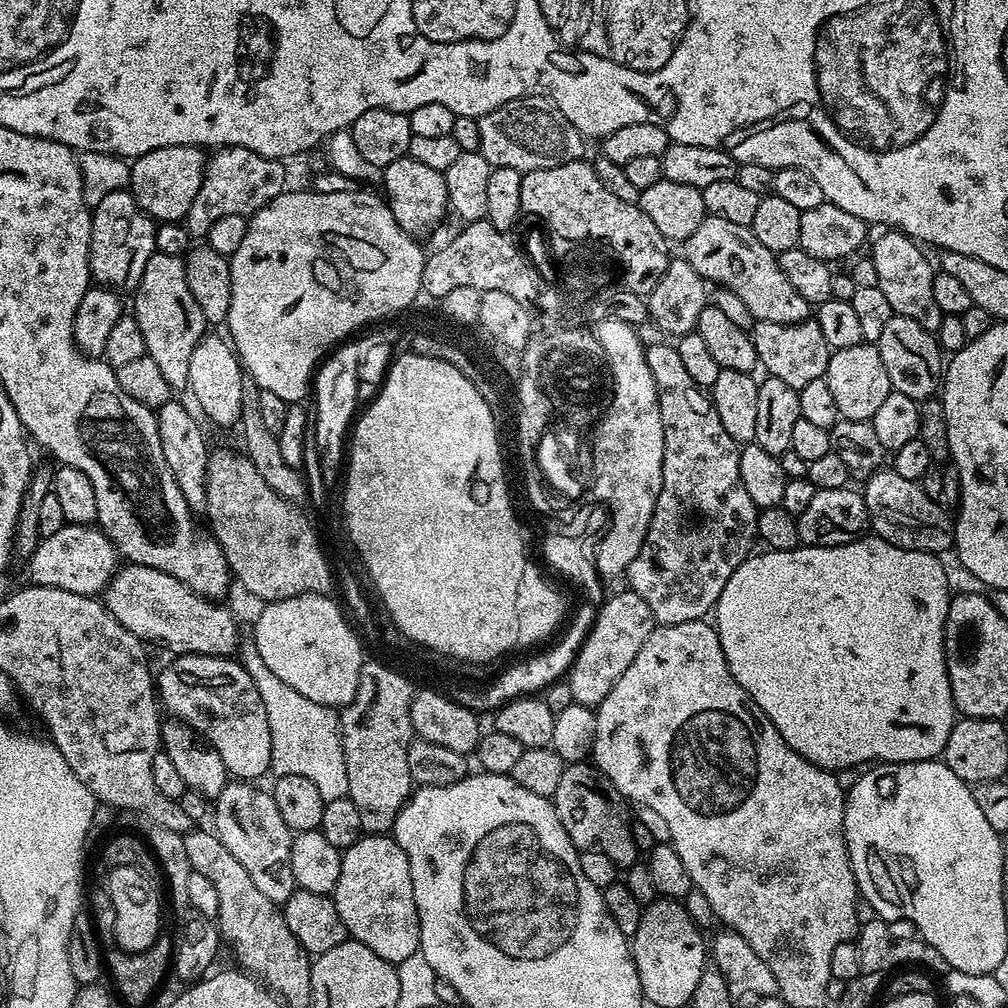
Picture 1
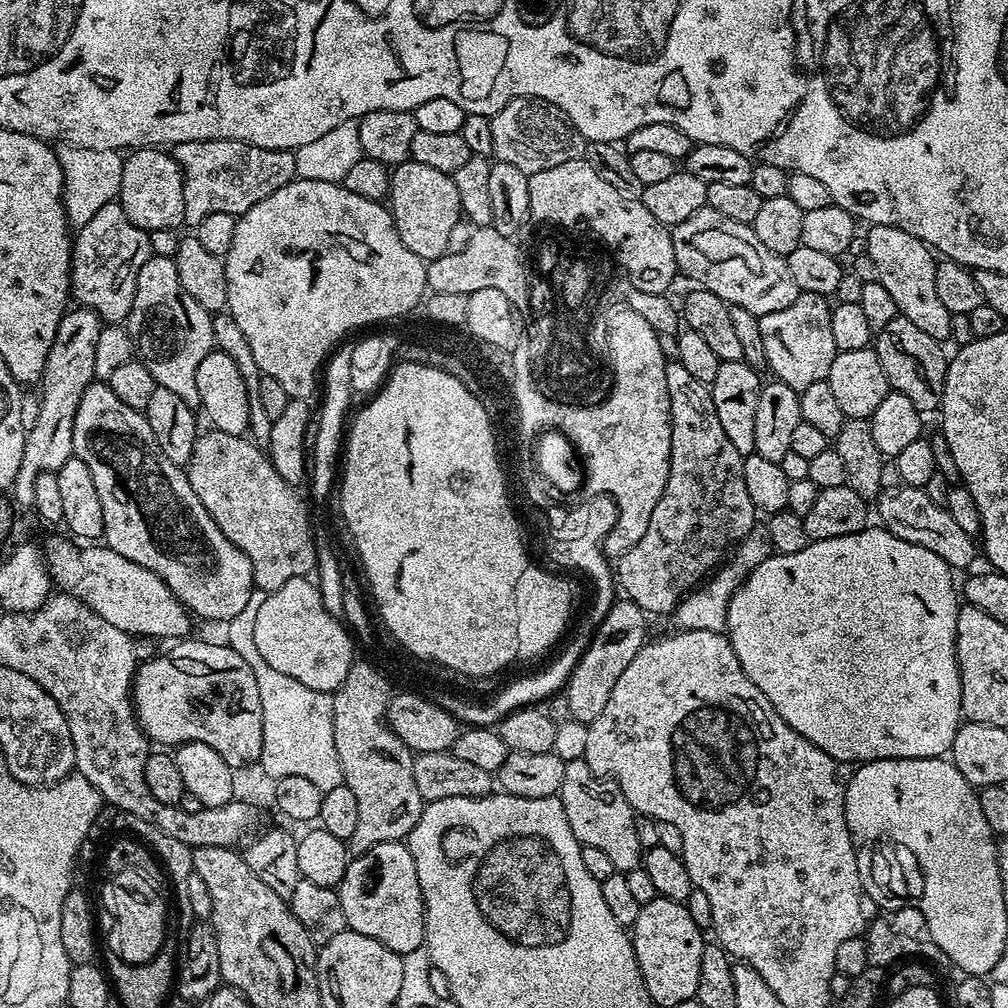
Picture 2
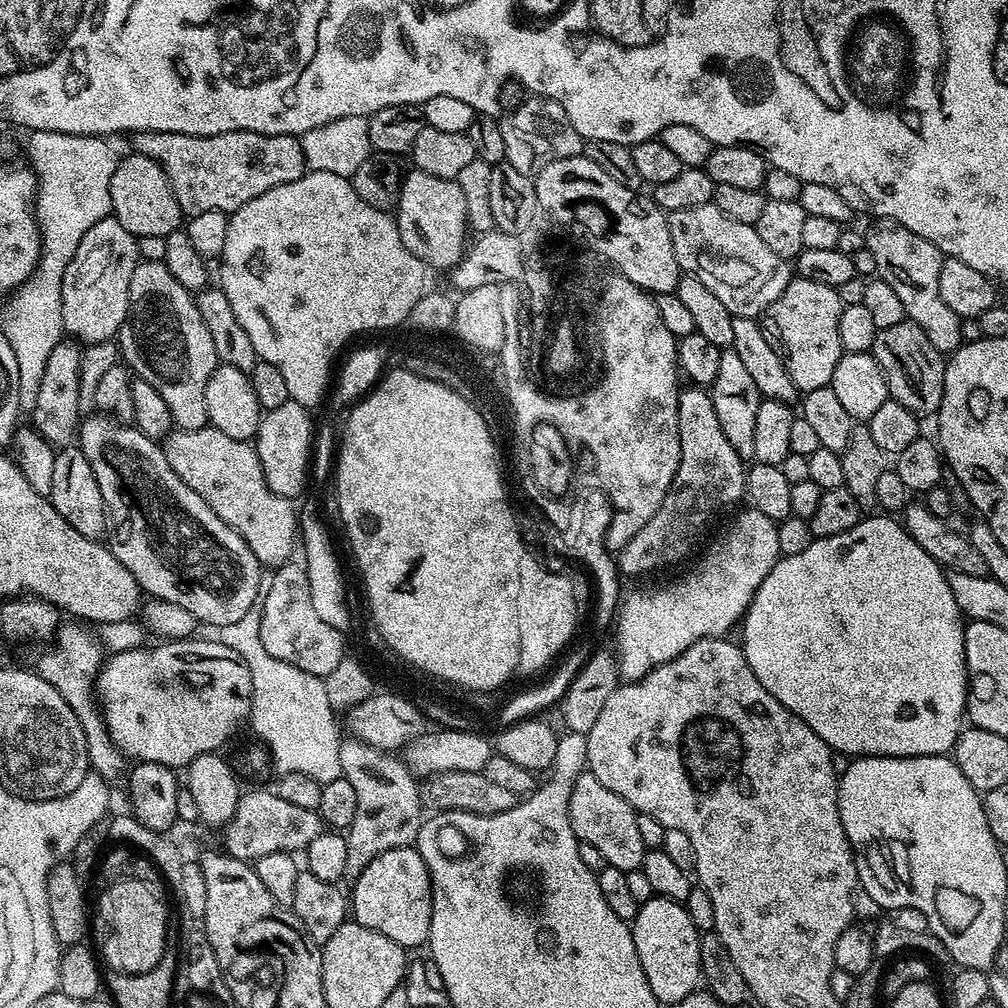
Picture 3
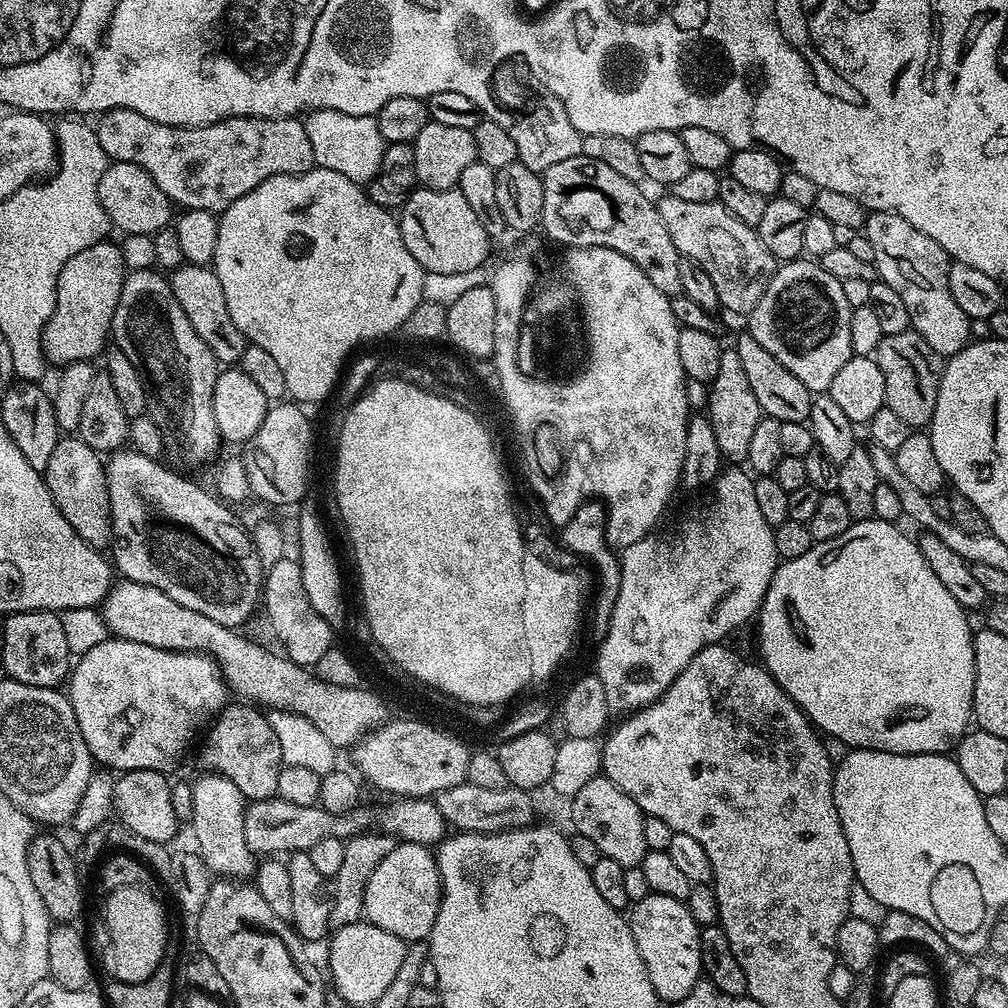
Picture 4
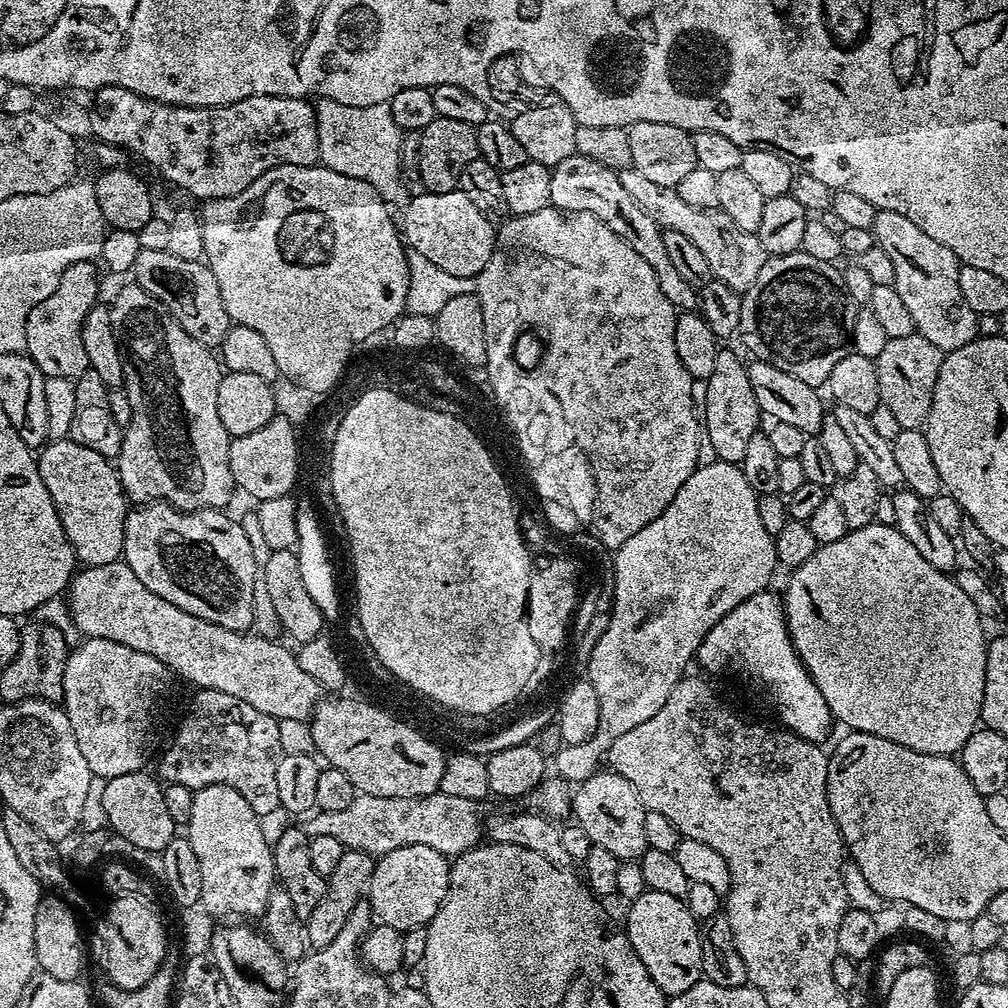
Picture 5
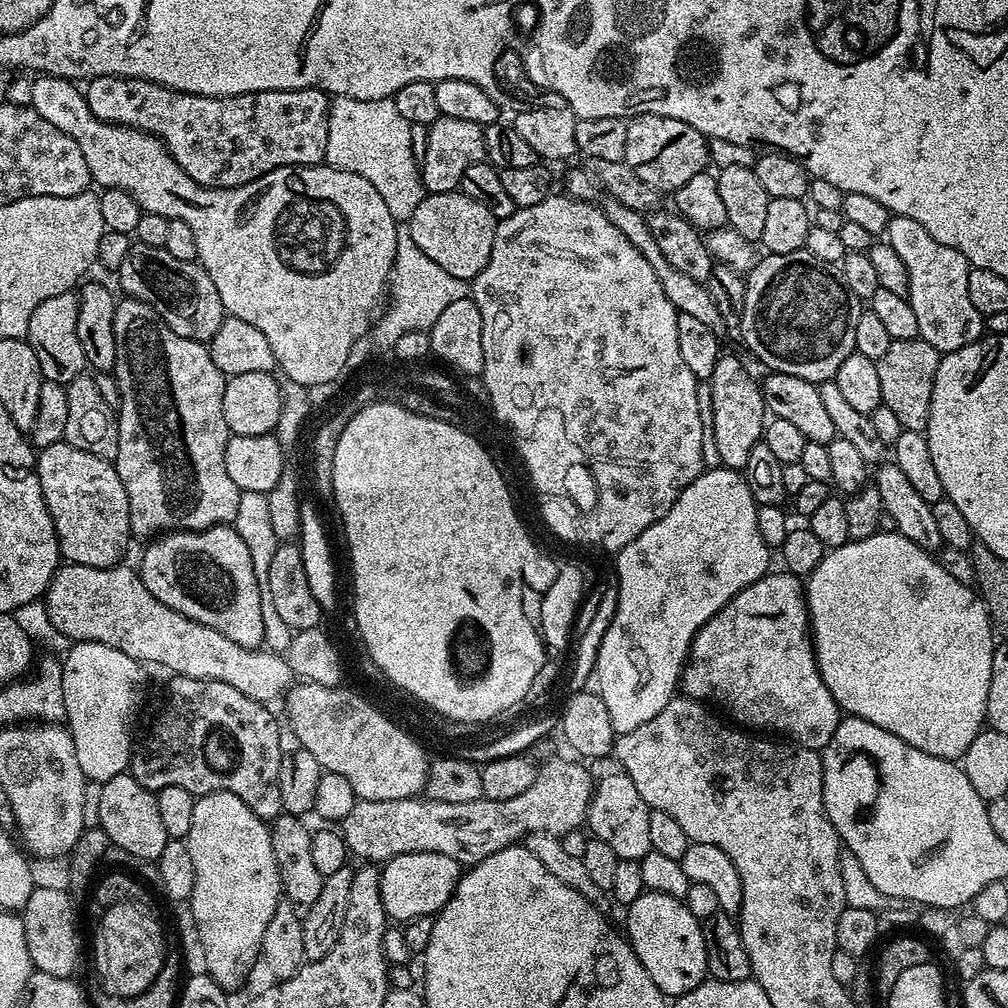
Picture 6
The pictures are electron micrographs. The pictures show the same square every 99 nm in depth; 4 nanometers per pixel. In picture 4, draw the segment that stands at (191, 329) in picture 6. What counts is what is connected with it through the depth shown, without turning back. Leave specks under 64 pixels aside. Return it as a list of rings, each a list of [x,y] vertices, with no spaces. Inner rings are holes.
[[[185,262],[180,267],[171,269],[170,283],[174,298],[178,298],[178,306],[186,310],[186,318],[190,318],[198,338],[202,338],[202,342],[210,346],[217,361],[224,366],[239,365],[246,341],[238,326],[234,326],[234,318],[230,318],[230,310],[226,307],[226,296],[216,272],[202,264]]]

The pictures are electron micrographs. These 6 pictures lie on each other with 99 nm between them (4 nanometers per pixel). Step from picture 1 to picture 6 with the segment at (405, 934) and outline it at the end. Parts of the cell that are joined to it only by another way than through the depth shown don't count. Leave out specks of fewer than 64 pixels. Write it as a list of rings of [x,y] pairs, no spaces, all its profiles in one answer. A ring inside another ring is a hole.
[[[423,852],[422,854],[402,854],[383,865],[380,874],[382,902],[389,917],[396,922],[416,920],[419,916],[435,917],[445,902],[456,891],[456,884],[462,875],[462,865],[446,854]]]

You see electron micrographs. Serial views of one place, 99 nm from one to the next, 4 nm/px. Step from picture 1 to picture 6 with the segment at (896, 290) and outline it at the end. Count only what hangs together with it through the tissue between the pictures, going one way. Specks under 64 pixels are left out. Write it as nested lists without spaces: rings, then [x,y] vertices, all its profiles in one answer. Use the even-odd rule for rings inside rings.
[[[892,216],[888,222],[886,242],[902,258],[903,265],[908,271],[908,294],[910,306],[914,306],[914,315],[918,317],[918,337],[921,340],[930,342],[934,350],[941,354],[962,350],[962,346],[970,346],[975,340],[981,339],[986,332],[986,320],[978,310],[974,310],[974,302],[970,302],[970,293],[966,278],[968,277],[969,263],[967,258],[958,250],[938,242],[914,218],[905,216]]]

